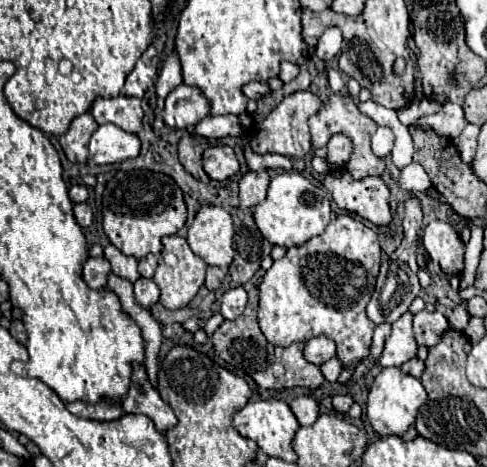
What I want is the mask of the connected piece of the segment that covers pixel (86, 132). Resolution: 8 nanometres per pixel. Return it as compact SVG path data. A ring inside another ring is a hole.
M89 112L77 116L69 130L65 134L59 136L59 144L65 152L65 156L71 160L71 162L87 162L87 156L89 156L89 138L93 136L93 132L97 130L97 122L93 120L93 116Z

